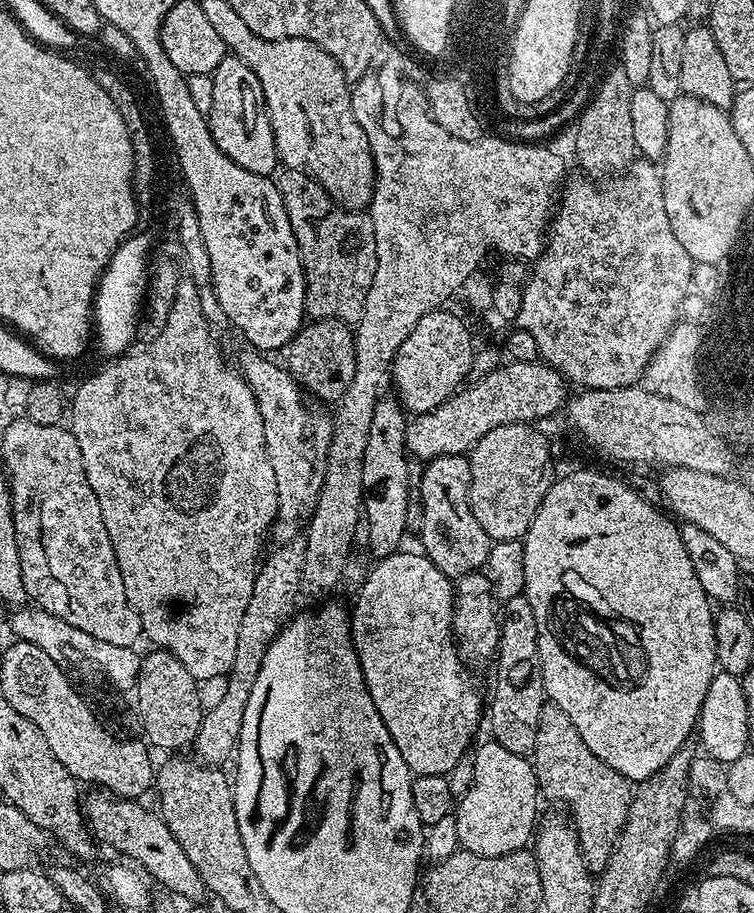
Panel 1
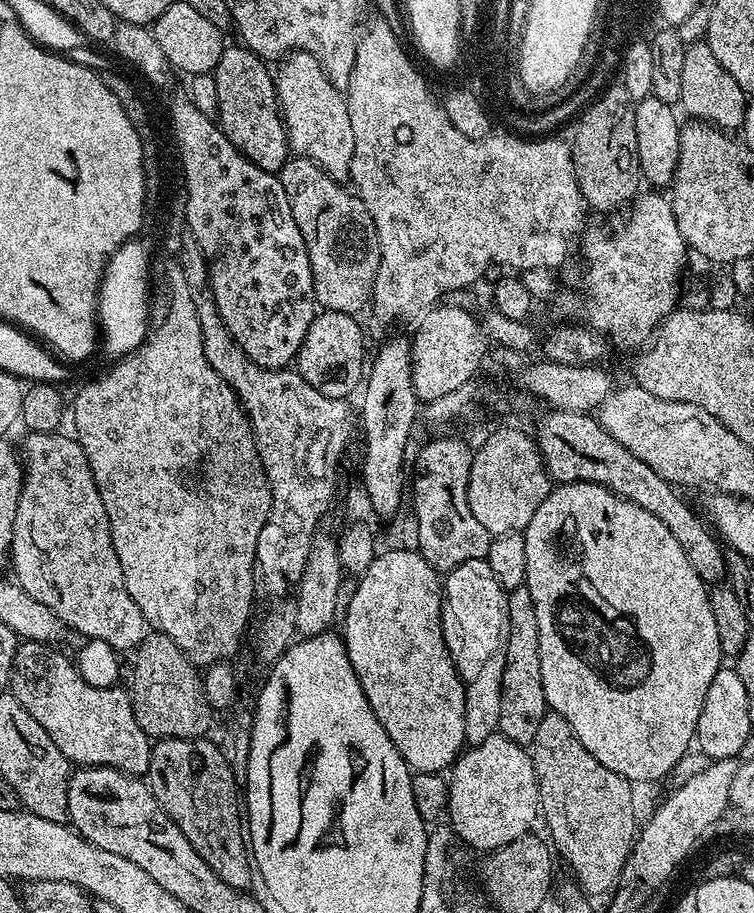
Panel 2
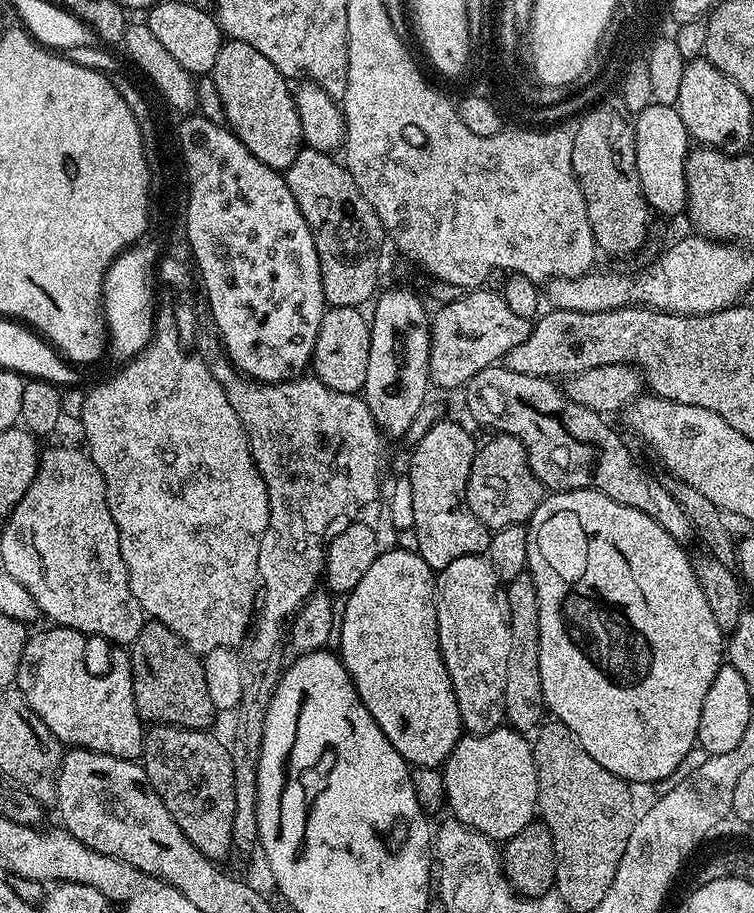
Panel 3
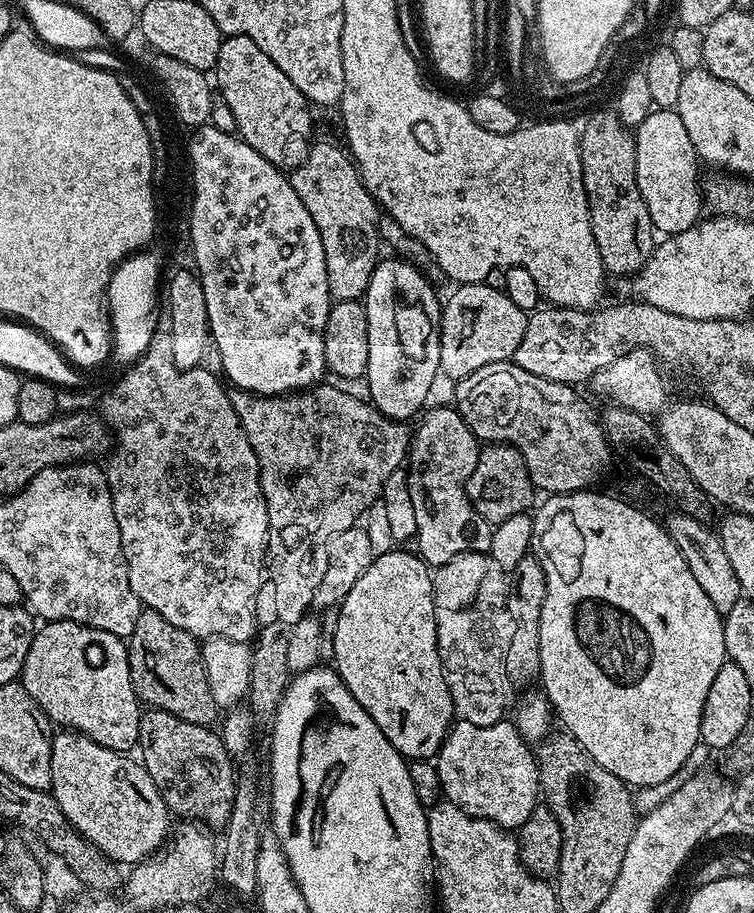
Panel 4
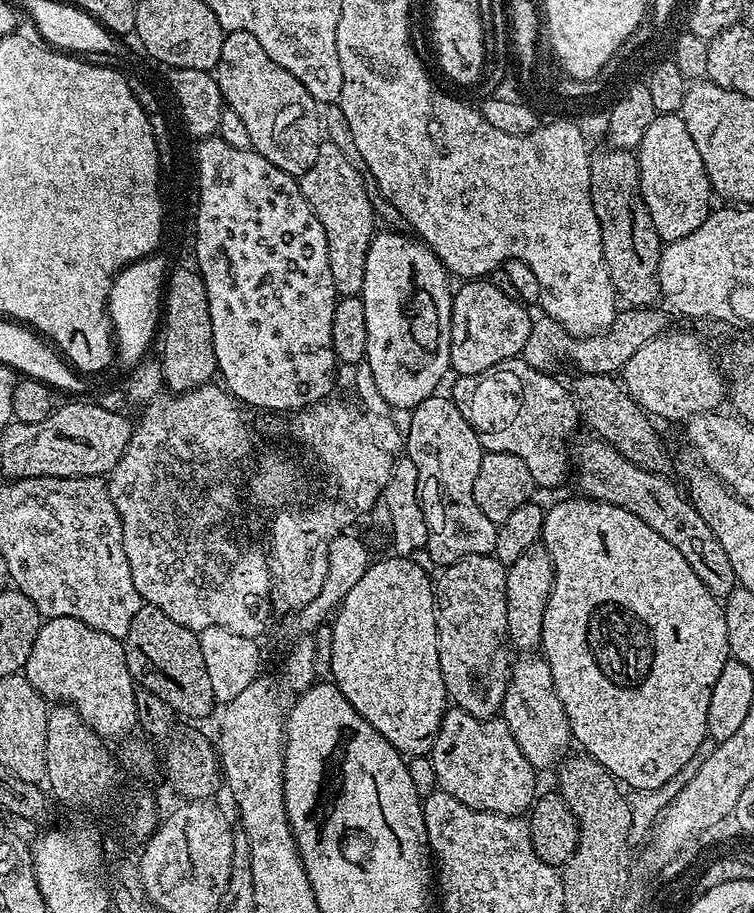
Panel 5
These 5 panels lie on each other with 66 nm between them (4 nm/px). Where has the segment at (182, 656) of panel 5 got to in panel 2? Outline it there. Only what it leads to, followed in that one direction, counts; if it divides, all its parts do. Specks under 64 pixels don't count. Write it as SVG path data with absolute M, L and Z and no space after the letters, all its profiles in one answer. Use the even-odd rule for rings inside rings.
M153 631L145 635L144 641L137 644L134 649L136 661L132 664L132 684L130 683L130 695L132 697L132 709L134 718L138 718L138 726L153 741L166 738L186 738L195 740L209 735L208 727L212 724L214 709L210 702L206 702L206 690L202 690L204 677L201 669L186 658L186 654L166 634Z

